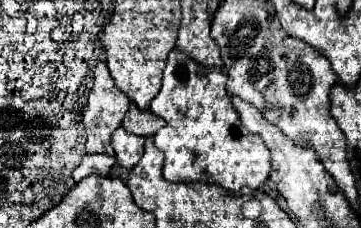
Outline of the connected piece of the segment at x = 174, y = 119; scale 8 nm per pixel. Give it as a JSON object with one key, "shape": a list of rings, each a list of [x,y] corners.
{"shape":[[[180,49],[170,51],[162,71],[160,93],[150,103],[150,111],[166,121],[154,135],[156,147],[166,155],[166,181],[216,183],[232,193],[238,193],[242,187],[260,189],[266,183],[270,175],[270,151],[256,133],[250,133],[242,125],[224,87],[224,67],[208,69]]]}

